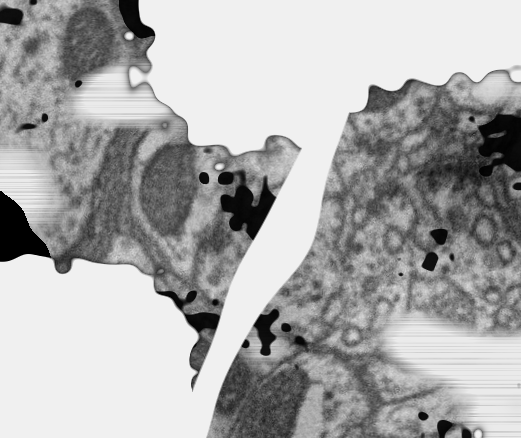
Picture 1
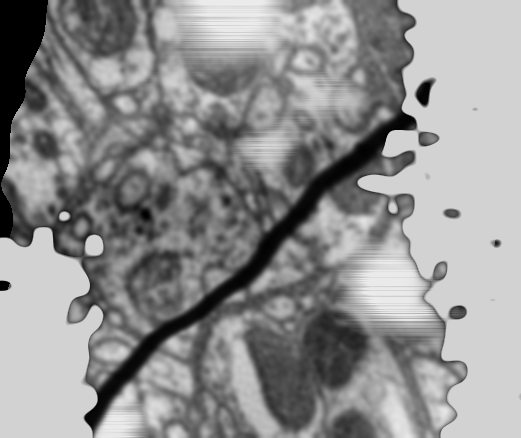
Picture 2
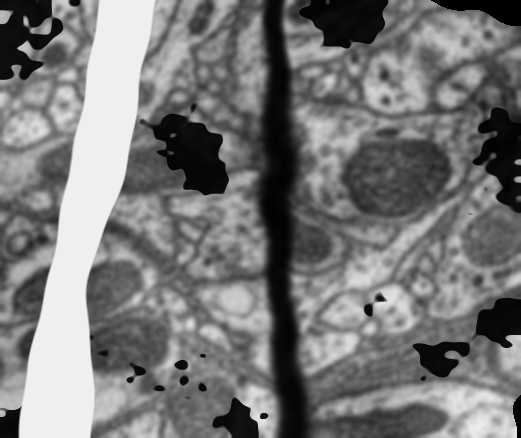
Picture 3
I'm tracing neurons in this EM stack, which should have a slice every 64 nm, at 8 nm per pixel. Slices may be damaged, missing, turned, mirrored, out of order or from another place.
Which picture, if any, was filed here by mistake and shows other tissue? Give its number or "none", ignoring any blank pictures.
none

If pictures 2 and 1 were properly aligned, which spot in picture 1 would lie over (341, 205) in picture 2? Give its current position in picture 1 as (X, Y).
(179, 221)

